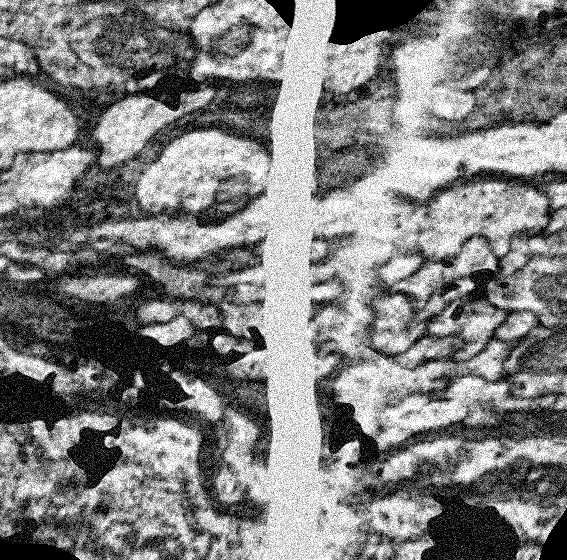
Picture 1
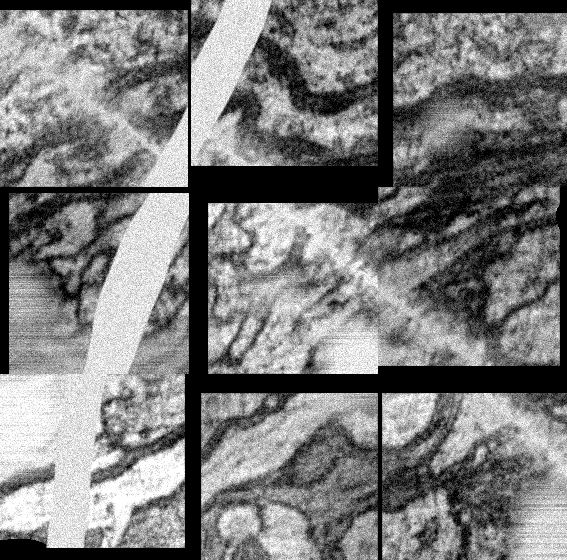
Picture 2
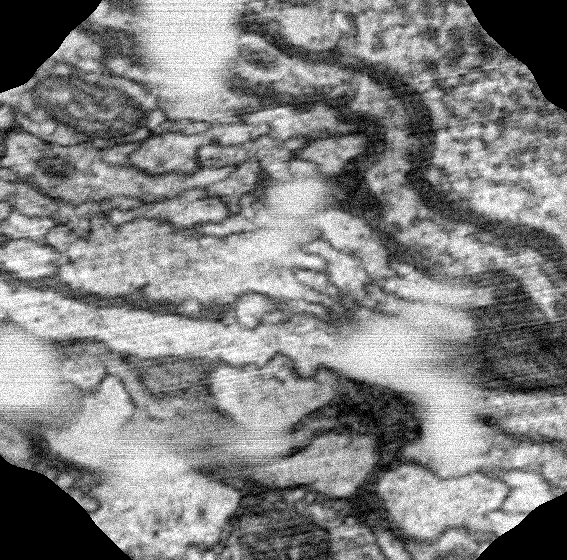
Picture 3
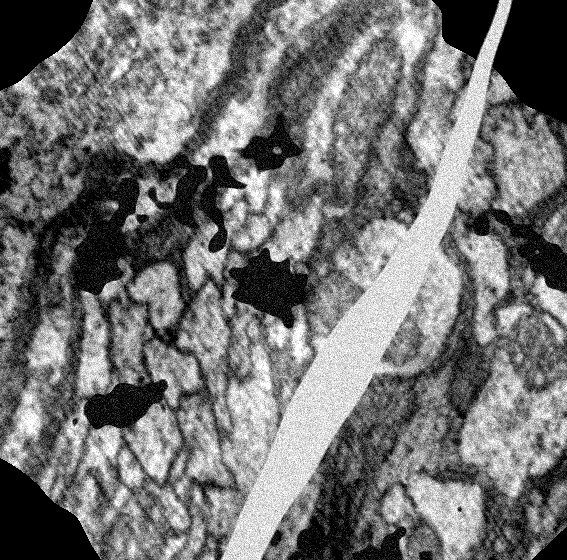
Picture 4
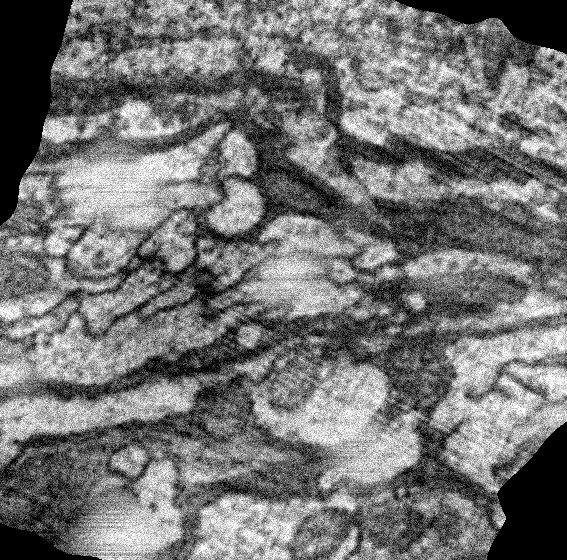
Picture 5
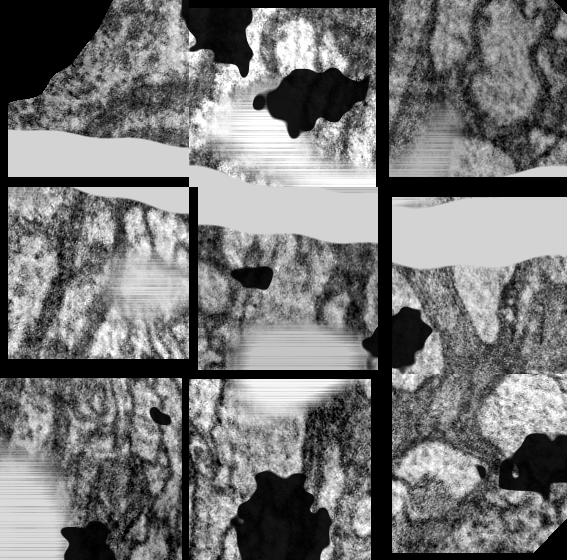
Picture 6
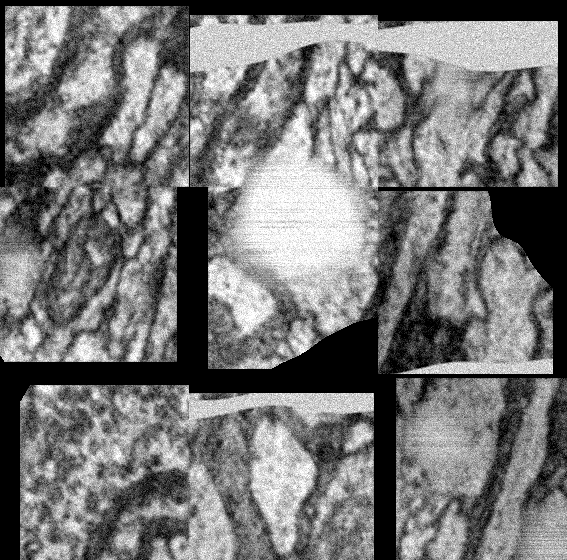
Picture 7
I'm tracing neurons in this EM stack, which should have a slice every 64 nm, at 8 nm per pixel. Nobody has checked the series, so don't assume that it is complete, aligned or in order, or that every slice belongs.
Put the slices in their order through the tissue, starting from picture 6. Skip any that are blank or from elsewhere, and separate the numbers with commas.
6, 7, 3, 2, 1, 5, 4

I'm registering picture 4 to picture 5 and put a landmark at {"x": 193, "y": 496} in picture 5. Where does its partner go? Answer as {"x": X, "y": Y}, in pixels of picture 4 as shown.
{"x": 450, "y": 457}

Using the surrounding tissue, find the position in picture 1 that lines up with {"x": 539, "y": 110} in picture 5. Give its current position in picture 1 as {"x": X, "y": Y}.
{"x": 6, "y": 443}

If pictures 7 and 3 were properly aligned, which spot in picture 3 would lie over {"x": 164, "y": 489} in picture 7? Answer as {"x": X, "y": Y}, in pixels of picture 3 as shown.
{"x": 421, "y": 125}

